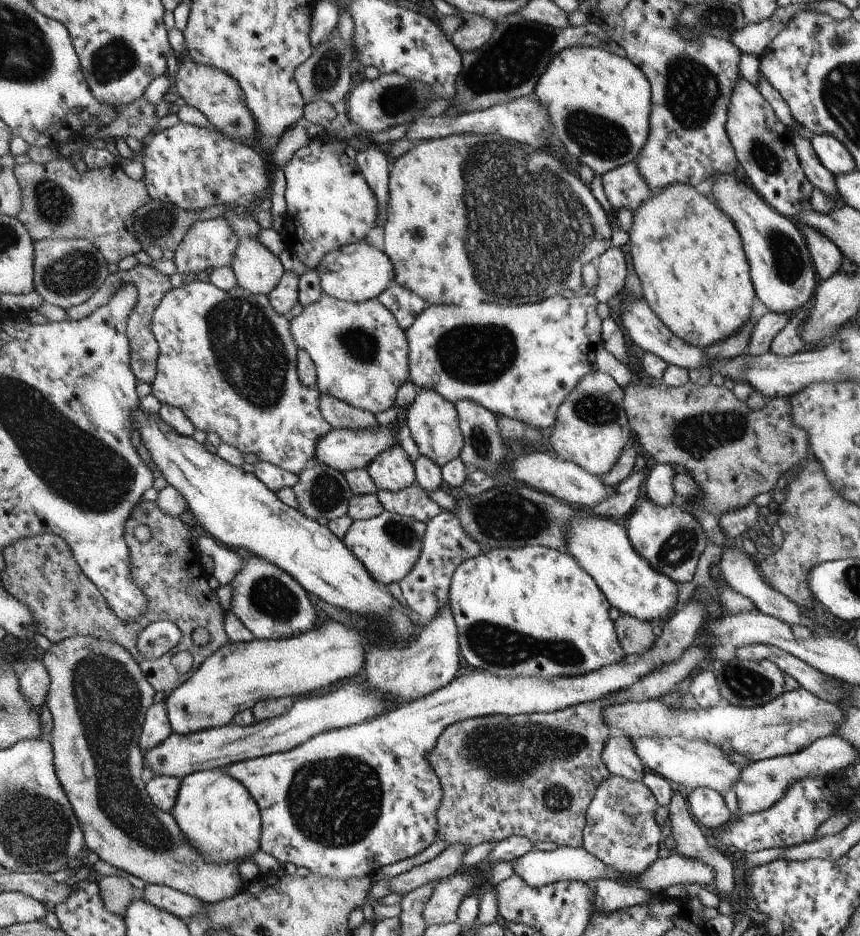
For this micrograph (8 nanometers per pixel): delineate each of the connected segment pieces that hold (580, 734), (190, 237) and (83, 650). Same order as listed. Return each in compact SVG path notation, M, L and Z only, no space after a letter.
M696 642L675 663L663 665L616 695L593 703L577 704L553 713L474 717L448 725L430 752L431 766L436 770L443 790L435 840L442 840L447 845L464 843L471 847L482 842L497 843L514 835L532 842L542 840L561 847L582 847L587 810L598 786L610 776L602 755L610 732L610 727L603 721L607 706L622 701L656 700L672 692L695 666L710 657L710 652L708 646Z
M227 219L197 221L188 229L182 242L174 251L173 261L180 274L192 275L204 272L208 268L219 269L232 264L238 244L238 235Z
M76 635L51 645L50 649L46 651L42 663L48 671L50 679L49 691L47 692L47 706L52 714L54 726L48 738L54 747L55 770L58 772L59 781L62 783L63 789L66 791L71 806L75 811L76 820L82 829L85 847L94 851L100 859L108 862L110 866L116 866L116 868L120 868L120 870L124 870L124 872L128 872L132 876L142 878L142 880L150 885L166 885L167 887L191 894L205 903L217 903L224 899L229 899L240 892L246 885L238 874L240 862L228 863L227 865L212 865L208 863L203 858L203 855L200 855L199 851L195 850L195 847L188 844L187 838L183 835L179 824L175 821L172 814L156 807L147 795L147 790L144 790L142 772L144 772L145 758L142 758L142 754L140 754L139 738L141 737L140 732L143 732L143 722L146 720L147 710L152 706L152 700L154 700L156 691L131 652L108 639L97 639L92 635Z

